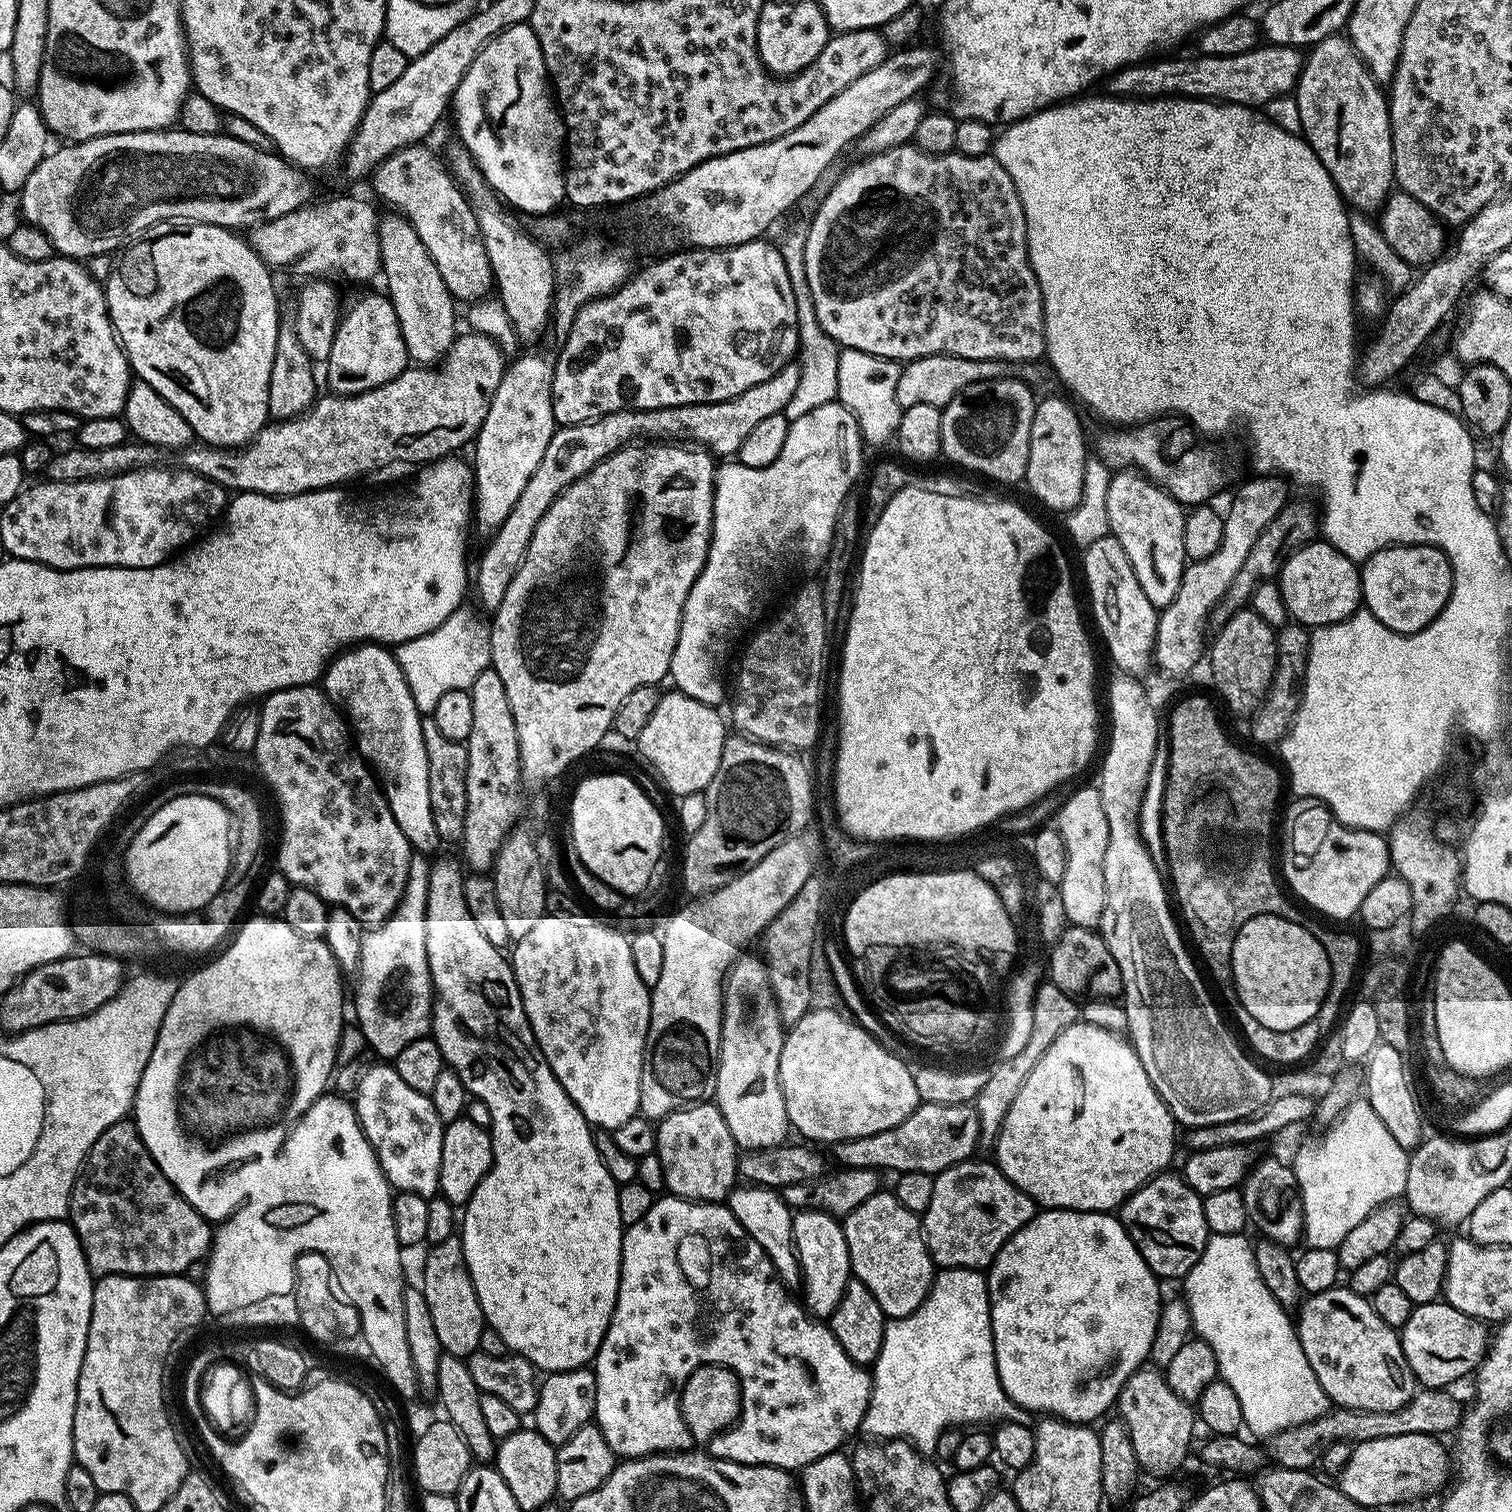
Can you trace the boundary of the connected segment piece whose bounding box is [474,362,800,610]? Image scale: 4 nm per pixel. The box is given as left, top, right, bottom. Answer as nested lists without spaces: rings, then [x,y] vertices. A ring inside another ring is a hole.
[[[789,362],[774,374],[774,378],[766,378],[766,382],[758,382],[758,386],[750,386],[750,390],[722,402],[687,404],[677,408],[655,408],[641,412],[615,412],[585,424],[557,427],[556,433],[550,438],[550,446],[546,446],[546,454],[542,454],[542,462],[538,462],[538,470],[534,470],[534,478],[526,482],[526,490],[522,490],[518,502],[514,502],[514,510],[506,514],[506,522],[502,522],[491,533],[489,540],[492,541],[485,546],[484,553],[480,556],[480,565],[477,568],[475,565],[474,592],[476,588],[481,606],[495,610],[502,598],[506,598],[506,590],[526,554],[534,526],[538,526],[542,514],[546,514],[554,501],[598,462],[641,438],[659,438],[664,442],[688,441],[717,457],[735,457],[742,441],[749,436],[750,430],[754,430],[754,426],[758,426],[758,422],[783,412],[790,398],[794,397],[799,374],[799,363]]]

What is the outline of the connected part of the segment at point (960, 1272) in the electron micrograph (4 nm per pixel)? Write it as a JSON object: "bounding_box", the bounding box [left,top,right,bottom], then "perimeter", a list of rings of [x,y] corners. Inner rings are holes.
{"bounding_box":[863,1268,1029,1454],"perimeter":[[[941,1268],[935,1273],[932,1281],[932,1289],[928,1291],[927,1298],[909,1316],[898,1316],[887,1321],[885,1325],[885,1336],[882,1338],[881,1352],[877,1354],[874,1369],[871,1371],[872,1393],[868,1399],[868,1412],[864,1415],[863,1427],[868,1428],[869,1437],[876,1440],[907,1440],[913,1444],[919,1452],[925,1454],[935,1453],[936,1437],[945,1428],[952,1426],[988,1426],[993,1422],[1018,1422],[1028,1424],[1029,1413],[1018,1407],[1011,1398],[1002,1390],[1002,1382],[998,1378],[998,1366],[994,1354],[994,1342],[992,1339],[992,1323],[990,1322],[990,1302],[988,1301],[988,1282],[983,1271],[975,1268]]]}

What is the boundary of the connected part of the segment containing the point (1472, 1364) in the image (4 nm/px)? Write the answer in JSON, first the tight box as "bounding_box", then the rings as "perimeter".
{"bounding_box":[1399,1302,1490,1389],"perimeter":[[[1446,1302],[1418,1304],[1413,1307],[1410,1318],[1406,1318],[1403,1328],[1399,1329],[1402,1354],[1406,1354],[1406,1362],[1416,1376],[1417,1385],[1425,1388],[1447,1389],[1448,1384],[1460,1380],[1463,1376],[1471,1377],[1480,1367],[1490,1347],[1490,1328],[1483,1320],[1475,1320],[1470,1314],[1462,1314],[1462,1310],[1454,1310]]]}

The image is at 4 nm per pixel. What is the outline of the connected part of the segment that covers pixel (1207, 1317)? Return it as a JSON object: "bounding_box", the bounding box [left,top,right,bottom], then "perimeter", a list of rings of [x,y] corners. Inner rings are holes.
{"bounding_box":[1182,1234,1330,1438],"perimeter":[[[1244,1234],[1209,1235],[1206,1246],[1198,1258],[1198,1262],[1194,1262],[1194,1266],[1188,1271],[1188,1275],[1183,1277],[1182,1285],[1184,1284],[1184,1292],[1182,1292],[1182,1298],[1188,1303],[1193,1333],[1199,1339],[1207,1342],[1214,1350],[1219,1379],[1225,1380],[1230,1386],[1230,1390],[1234,1390],[1234,1394],[1238,1394],[1238,1403],[1242,1405],[1244,1428],[1247,1431],[1257,1432],[1261,1438],[1267,1438],[1273,1436],[1275,1432],[1286,1430],[1290,1426],[1302,1426],[1306,1422],[1318,1418],[1324,1412],[1329,1411],[1330,1401],[1328,1395],[1322,1390],[1314,1370],[1310,1370],[1310,1362],[1306,1362],[1306,1354],[1302,1350],[1302,1342],[1296,1333],[1293,1317],[1276,1301],[1274,1294],[1270,1294],[1270,1290],[1266,1290],[1266,1282],[1262,1282],[1262,1274],[1258,1274],[1258,1262],[1254,1262],[1254,1254],[1252,1253],[1253,1241],[1251,1239],[1247,1240],[1246,1237],[1247,1235]]]}

